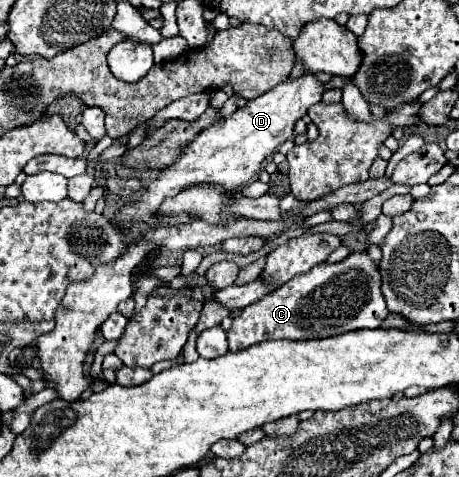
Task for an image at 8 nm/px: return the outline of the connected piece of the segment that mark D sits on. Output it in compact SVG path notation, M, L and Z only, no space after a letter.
M305 73L295 81L283 81L279 87L273 87L269 93L263 93L261 97L249 101L245 107L237 109L231 117L221 119L213 127L201 131L195 141L191 141L185 149L185 153L163 171L161 177L157 177L153 183L147 185L147 191L135 199L131 205L127 205L115 221L139 221L147 225L179 225L185 221L191 221L189 215L175 215L175 217L155 217L157 207L163 203L165 197L177 195L181 189L193 185L193 183L219 183L227 191L237 191L239 187L247 185L253 175L259 171L265 157L275 153L275 149L293 137L293 125L297 119L307 115L307 109L321 101L323 95L323 83L315 79L315 75Z

